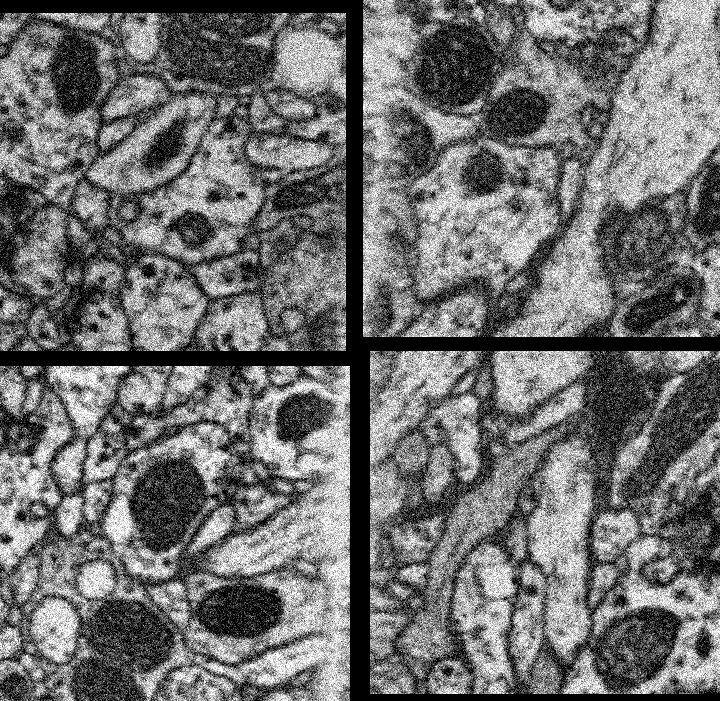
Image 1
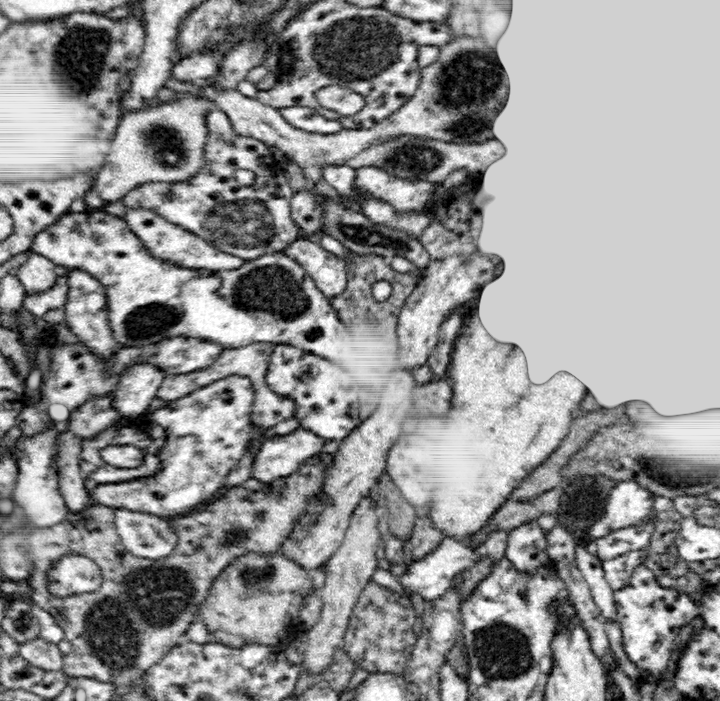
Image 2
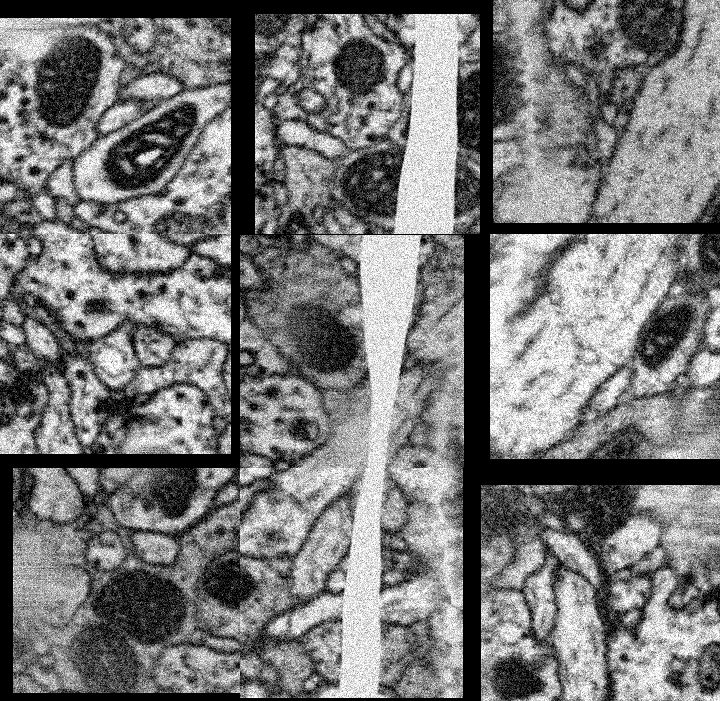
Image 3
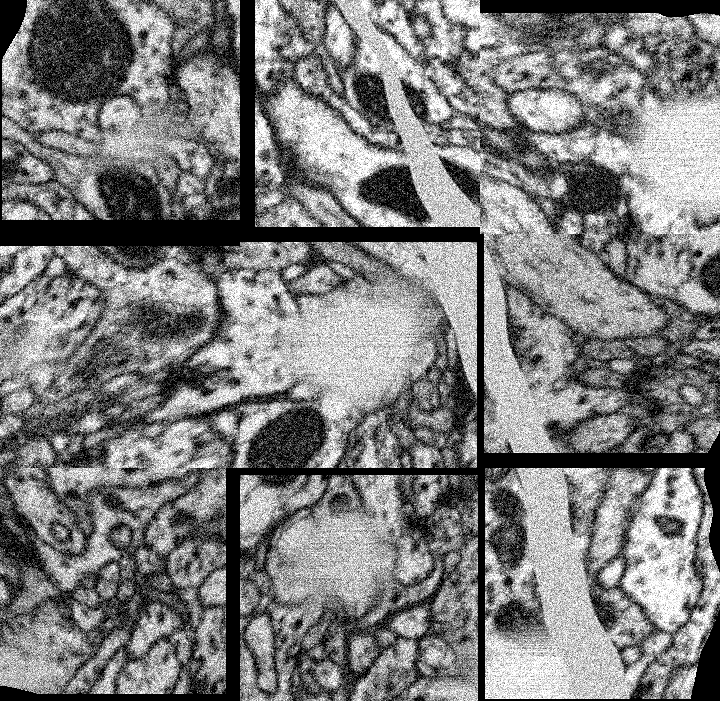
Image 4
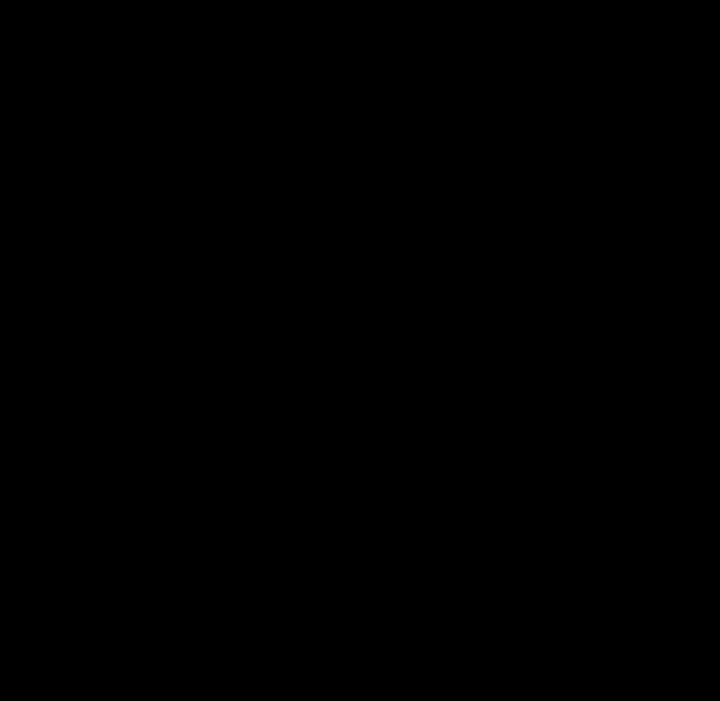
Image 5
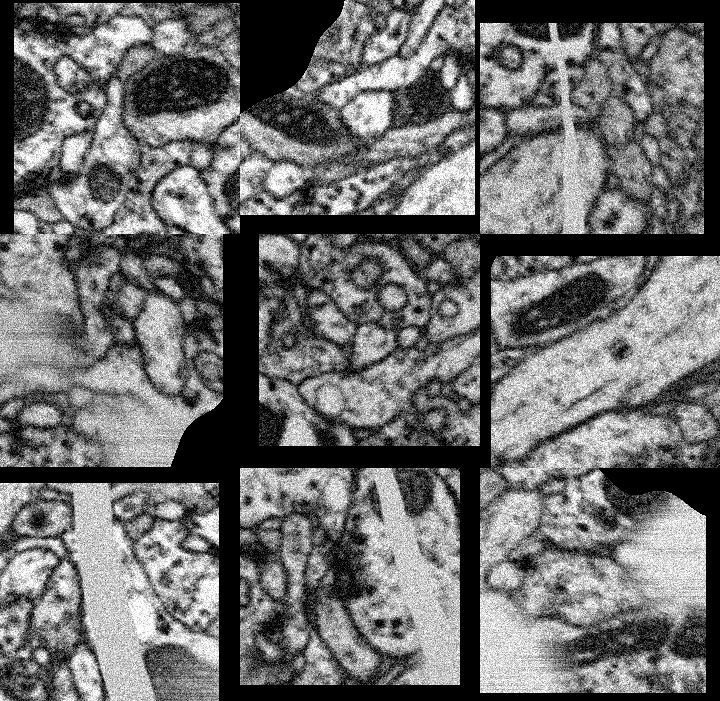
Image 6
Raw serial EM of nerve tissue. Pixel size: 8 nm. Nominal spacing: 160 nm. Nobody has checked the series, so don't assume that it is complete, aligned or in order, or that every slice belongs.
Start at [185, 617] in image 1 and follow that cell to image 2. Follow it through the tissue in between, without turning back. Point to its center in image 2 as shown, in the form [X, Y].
[148, 536]

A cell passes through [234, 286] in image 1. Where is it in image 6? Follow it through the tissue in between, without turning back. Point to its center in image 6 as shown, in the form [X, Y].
[85, 666]

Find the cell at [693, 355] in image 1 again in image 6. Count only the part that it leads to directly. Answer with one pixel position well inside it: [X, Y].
[283, 178]

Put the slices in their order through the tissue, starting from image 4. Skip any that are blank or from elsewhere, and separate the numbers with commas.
4, 6, 2, 3, 1

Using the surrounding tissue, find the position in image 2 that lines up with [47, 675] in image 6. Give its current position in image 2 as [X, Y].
[363, 263]

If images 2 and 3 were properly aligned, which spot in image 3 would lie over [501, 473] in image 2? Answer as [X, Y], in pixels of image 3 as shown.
[516, 489]

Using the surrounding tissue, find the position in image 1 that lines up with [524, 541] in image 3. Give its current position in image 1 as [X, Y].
[519, 514]

